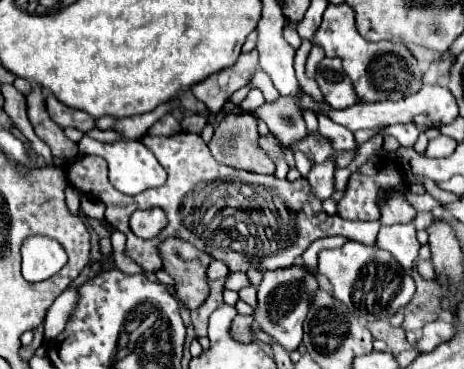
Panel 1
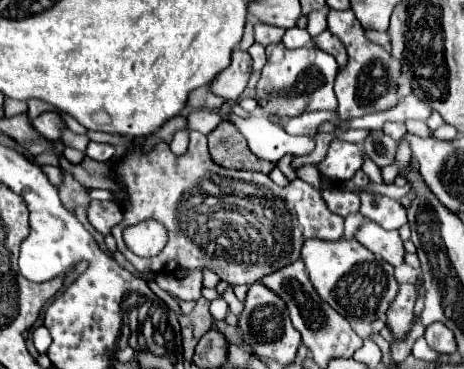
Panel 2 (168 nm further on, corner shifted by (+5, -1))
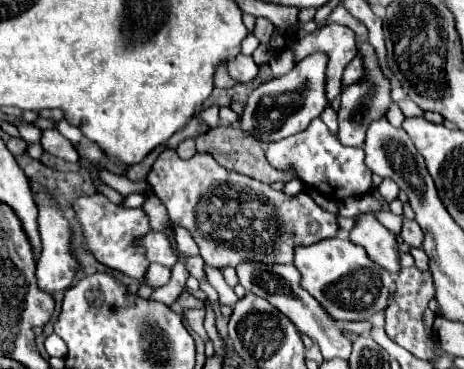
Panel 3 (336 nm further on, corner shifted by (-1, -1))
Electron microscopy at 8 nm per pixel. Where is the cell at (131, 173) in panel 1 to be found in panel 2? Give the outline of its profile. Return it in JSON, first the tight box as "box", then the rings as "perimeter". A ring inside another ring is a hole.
{"box":[86,143,116,161],"perimeter":[[[90,143],[86,149],[86,155],[94,161],[110,161],[116,155],[116,149],[112,145],[102,145],[102,143]]]}

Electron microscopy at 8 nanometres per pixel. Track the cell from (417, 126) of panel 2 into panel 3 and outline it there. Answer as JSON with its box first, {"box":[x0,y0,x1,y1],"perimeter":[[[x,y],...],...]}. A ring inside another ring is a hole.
{"box":[398,99,424,117],"perimeter":[[[404,99],[398,105],[400,105],[400,109],[402,109],[402,113],[406,117],[422,117],[424,115],[424,111],[420,111],[420,107],[414,101],[410,101],[410,99]]]}

